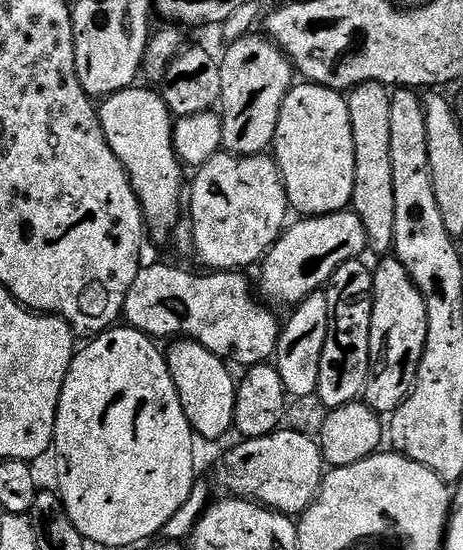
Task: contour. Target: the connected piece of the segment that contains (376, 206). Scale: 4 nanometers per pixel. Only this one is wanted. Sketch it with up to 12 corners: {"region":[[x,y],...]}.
{"region":[[353,86],[350,207],[368,250],[394,247],[389,87]]}

